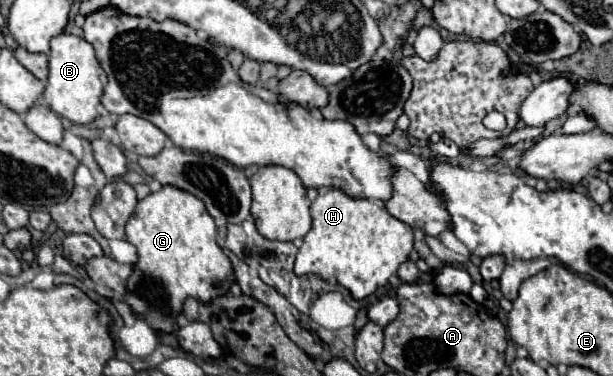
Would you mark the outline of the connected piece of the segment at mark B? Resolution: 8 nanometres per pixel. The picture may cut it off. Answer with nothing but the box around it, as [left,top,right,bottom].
[43,33,107,125]

